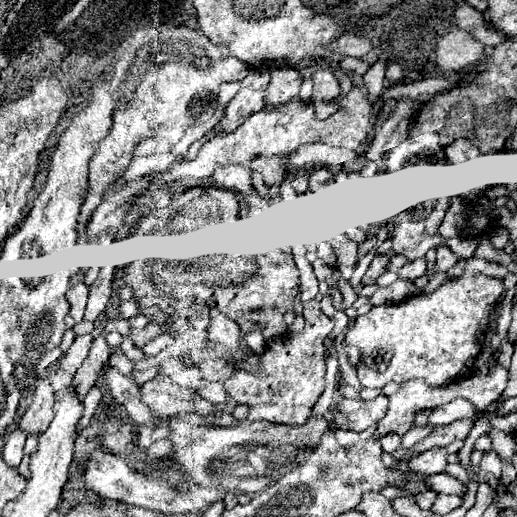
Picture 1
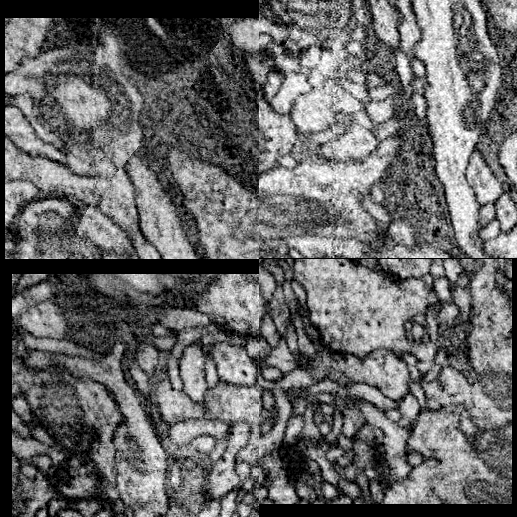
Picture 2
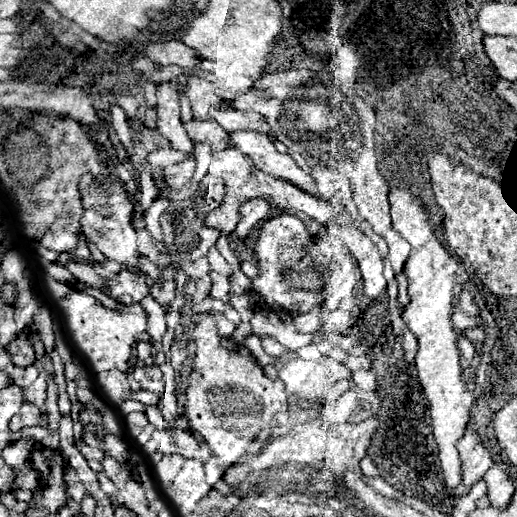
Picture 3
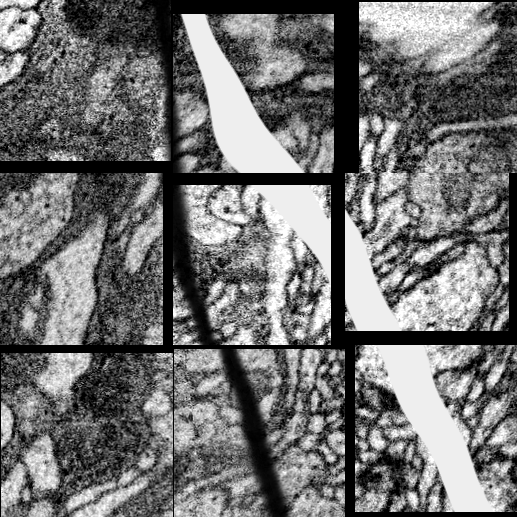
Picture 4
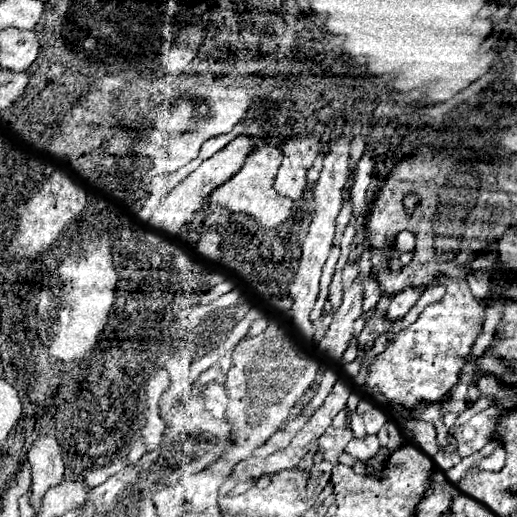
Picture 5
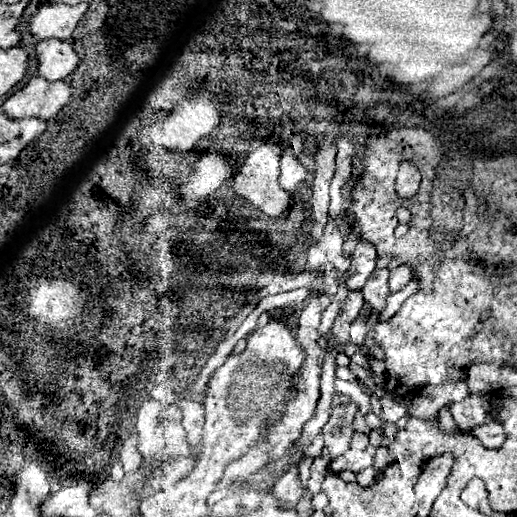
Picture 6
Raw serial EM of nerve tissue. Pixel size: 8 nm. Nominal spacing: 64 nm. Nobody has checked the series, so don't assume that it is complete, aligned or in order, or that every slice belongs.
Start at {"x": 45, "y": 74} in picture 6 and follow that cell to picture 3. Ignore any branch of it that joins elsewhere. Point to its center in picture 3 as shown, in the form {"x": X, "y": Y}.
{"x": 512, "y": 59}

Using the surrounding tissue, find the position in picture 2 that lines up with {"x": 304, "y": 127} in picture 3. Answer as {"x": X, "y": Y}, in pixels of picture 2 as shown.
{"x": 66, "y": 114}

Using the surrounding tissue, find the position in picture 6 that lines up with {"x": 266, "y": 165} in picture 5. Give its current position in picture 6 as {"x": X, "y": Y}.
{"x": 263, "y": 159}

